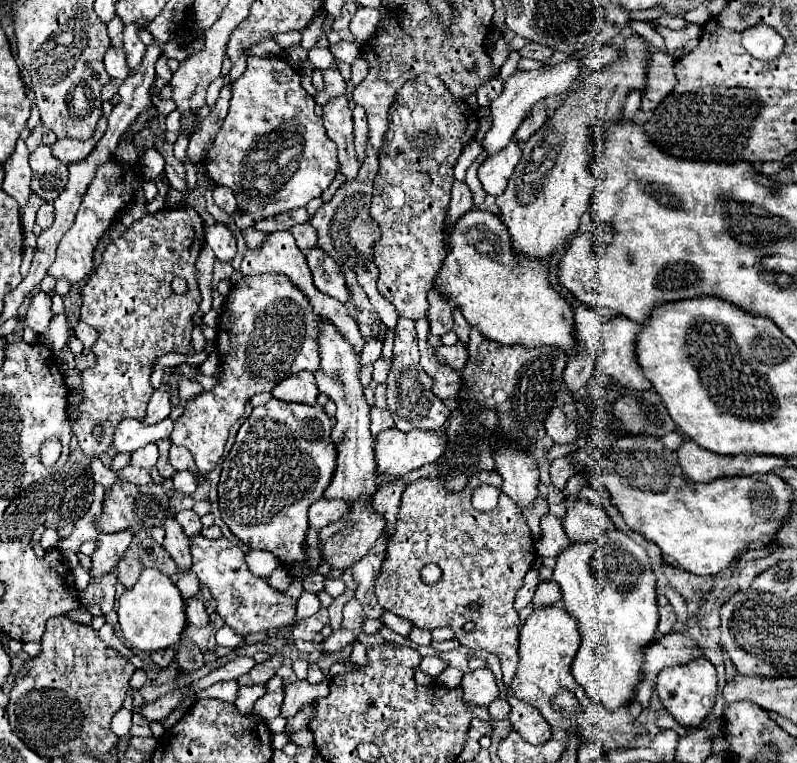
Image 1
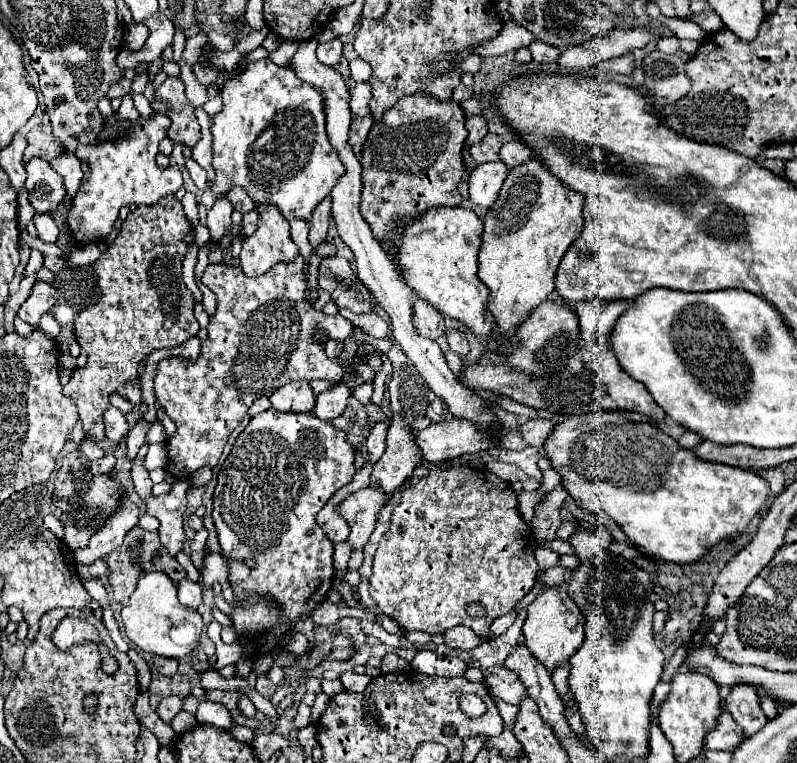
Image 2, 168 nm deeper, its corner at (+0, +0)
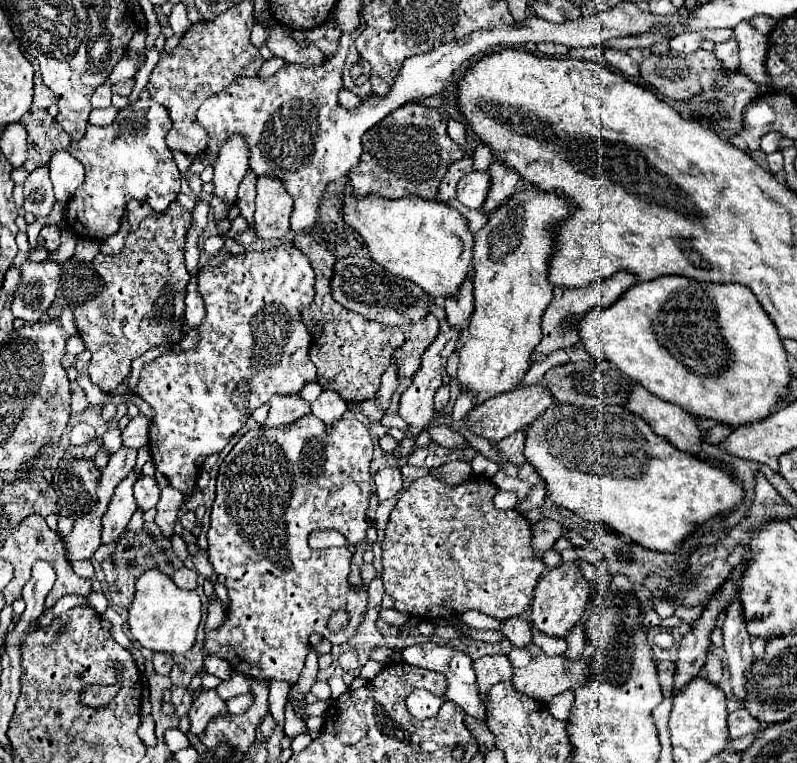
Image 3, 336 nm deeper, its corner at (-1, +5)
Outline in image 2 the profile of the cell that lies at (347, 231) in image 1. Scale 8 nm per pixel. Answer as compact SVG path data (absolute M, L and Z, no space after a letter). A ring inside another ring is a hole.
M362 117L362 119L354 119L352 121L352 127L350 127L350 143L352 143L352 149L356 153L358 159L362 159L362 145L366 141L366 135L372 127L372 119L370 117Z

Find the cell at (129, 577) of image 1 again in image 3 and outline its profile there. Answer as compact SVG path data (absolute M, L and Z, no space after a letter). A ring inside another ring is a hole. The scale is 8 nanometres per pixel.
M147 522L143 526L143 530L137 534L125 534L119 540L115 552L105 562L101 562L105 582L107 582L109 592L111 592L111 600L115 606L121 606L121 608L129 608L129 604L133 602L135 582L145 570L155 568L167 576L173 576L175 570L179 570L181 566L183 566L183 562L173 554L169 538L163 538L163 532L159 530L159 526L155 522Z

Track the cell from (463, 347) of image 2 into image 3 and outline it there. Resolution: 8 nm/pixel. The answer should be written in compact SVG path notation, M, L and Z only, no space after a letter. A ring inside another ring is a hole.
M473 272L467 274L467 280L457 294L445 300L447 320L453 328L467 328L467 322L473 314Z

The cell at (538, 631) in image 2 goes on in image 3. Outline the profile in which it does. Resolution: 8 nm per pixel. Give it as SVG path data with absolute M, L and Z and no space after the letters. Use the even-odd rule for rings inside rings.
M563 562L561 566L547 570L539 578L535 586L535 594L533 594L533 604L531 604L531 612L533 612L531 622L533 626L537 626L541 632L549 636L565 638L585 614L587 598L589 598L589 584L581 576L577 562Z

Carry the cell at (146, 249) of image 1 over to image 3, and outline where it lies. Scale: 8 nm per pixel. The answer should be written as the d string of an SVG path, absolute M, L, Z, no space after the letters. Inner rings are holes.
M131 200L127 204L127 220L129 220L129 234L125 238L125 248L117 256L103 256L97 254L91 262L91 270L101 280L101 290L73 308L77 330L91 350L93 358L89 364L89 378L97 384L103 392L111 394L131 372L131 362L147 352L149 348L179 342L181 326L185 322L185 292L191 280L191 274L185 268L185 234L191 226L191 212L185 210L179 202L173 202L165 214L155 214L147 204Z

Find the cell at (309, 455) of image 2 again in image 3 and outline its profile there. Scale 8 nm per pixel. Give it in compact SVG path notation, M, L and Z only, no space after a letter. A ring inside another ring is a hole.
M307 414L291 426L269 428L255 426L249 430L227 454L217 474L217 496L211 510L209 538L209 562L213 570L225 576L225 588L229 594L227 616L223 624L203 638L203 654L219 656L227 660L237 674L245 674L257 680L285 680L295 684L309 654L309 636L321 634L331 644L345 644L357 634L359 624L365 618L369 592L367 586L353 588L349 584L351 552L347 546L329 550L311 550L309 534L315 530L337 530L351 546L359 544L367 536L367 508L371 498L371 472L369 462L373 454L373 442L369 428L357 418L341 418L333 424ZM337 608L349 610L349 626L341 632L327 628L329 616Z

